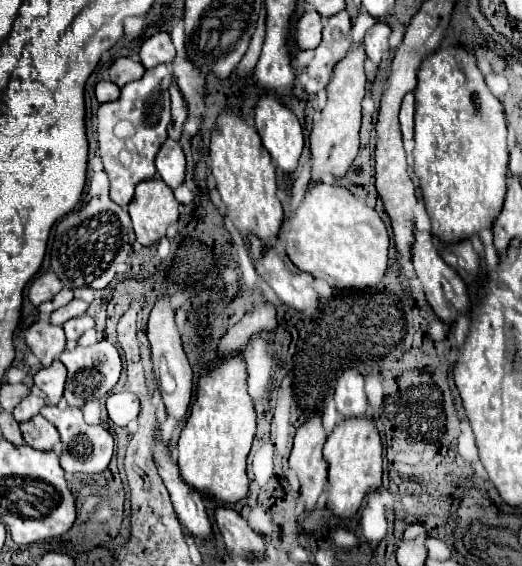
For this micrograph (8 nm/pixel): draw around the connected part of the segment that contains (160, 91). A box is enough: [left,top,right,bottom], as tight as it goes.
[97,65,171,207]

